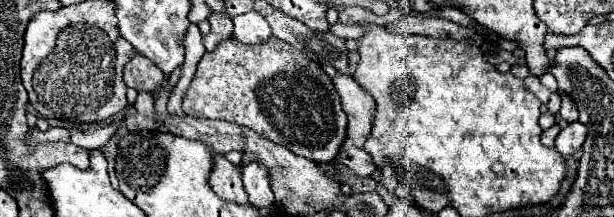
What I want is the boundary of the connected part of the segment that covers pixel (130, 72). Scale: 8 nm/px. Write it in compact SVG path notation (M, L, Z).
M136 53L124 67L124 83L136 91L156 91L164 81L164 73L158 65L152 65L146 57Z

